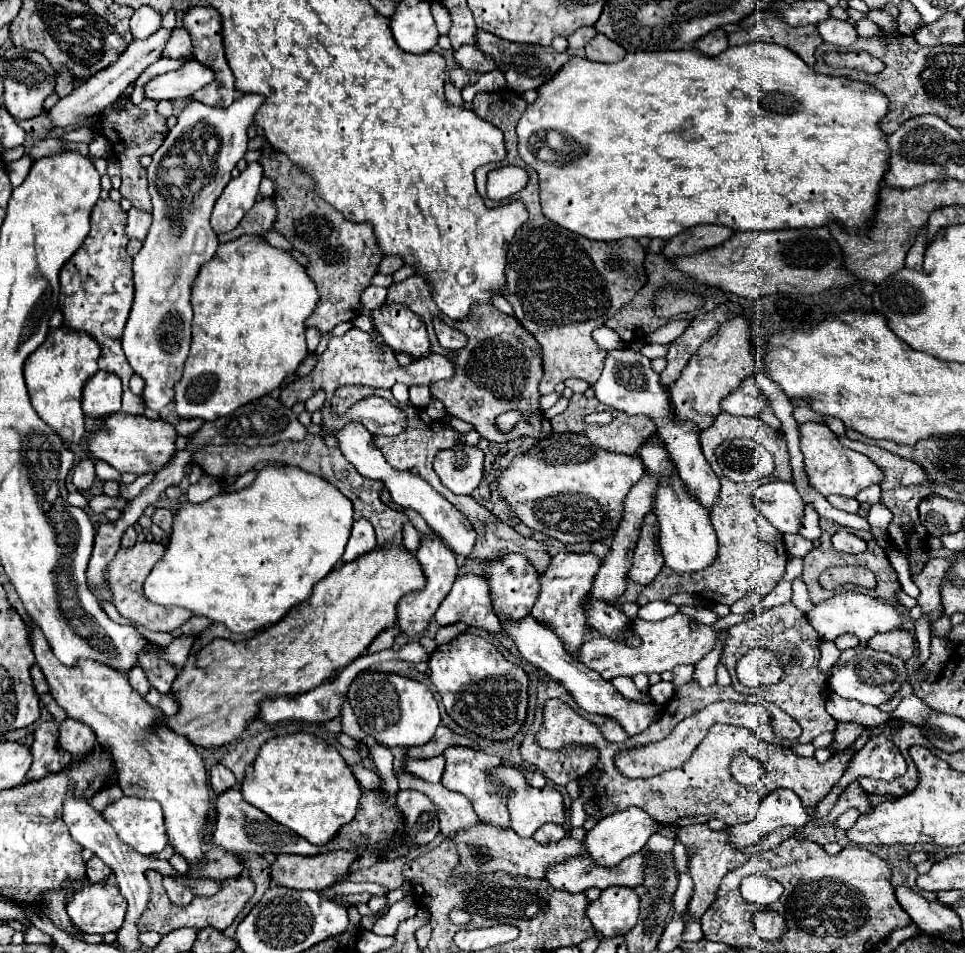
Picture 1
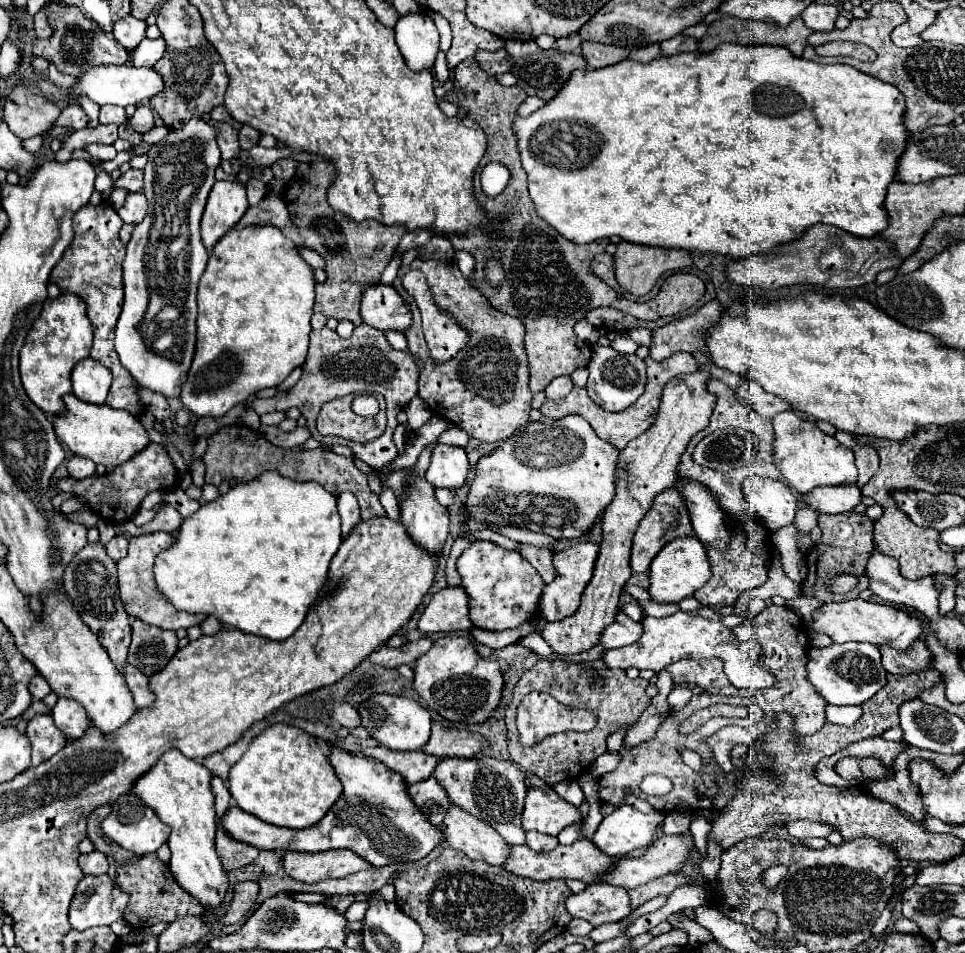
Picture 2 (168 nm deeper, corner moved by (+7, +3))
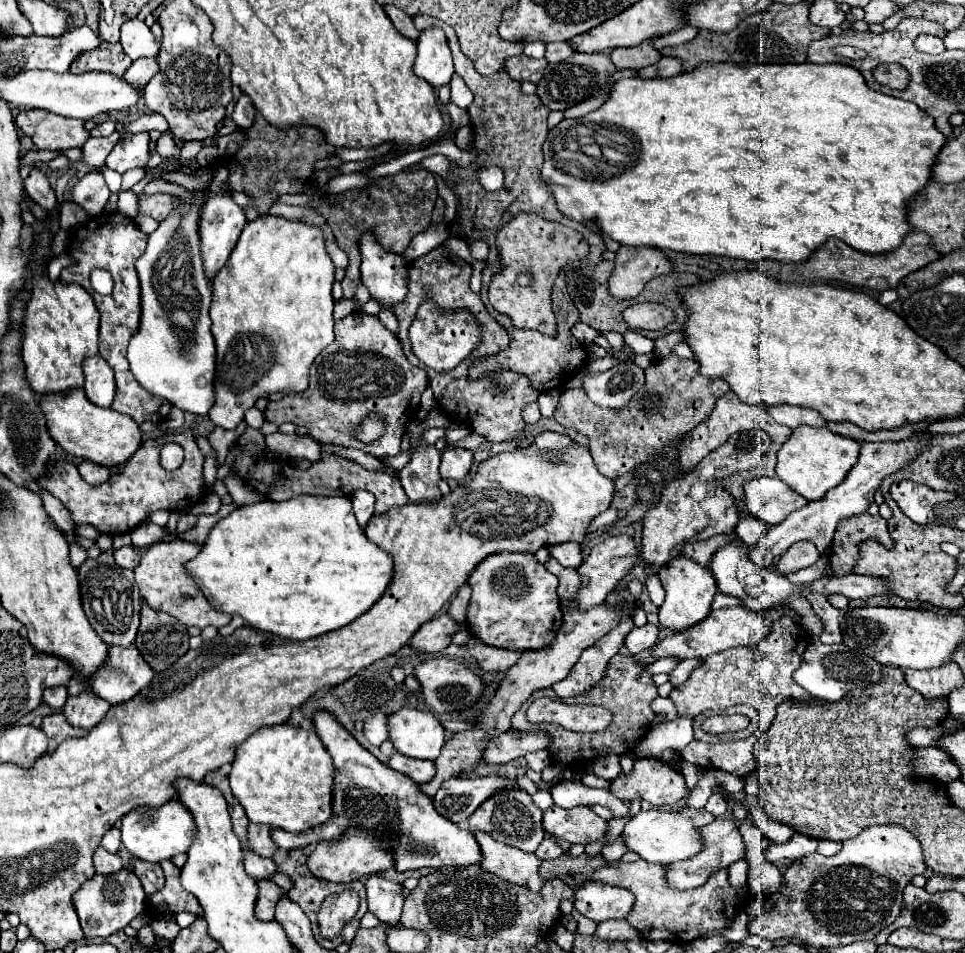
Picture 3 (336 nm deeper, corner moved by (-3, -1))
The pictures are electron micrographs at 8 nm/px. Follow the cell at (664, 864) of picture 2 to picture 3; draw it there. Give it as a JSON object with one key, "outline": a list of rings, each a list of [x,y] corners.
{"outline":[[[715,819],[713,823],[703,827],[701,839],[703,839],[703,849],[695,857],[689,857],[687,861],[669,865],[667,875],[665,875],[669,887],[673,887],[673,889],[695,889],[695,887],[703,885],[709,879],[711,873],[715,873],[715,871],[719,871],[723,867],[729,867],[731,863],[743,859],[743,855],[745,855],[745,843],[741,839],[737,823],[733,823],[733,821]]]}

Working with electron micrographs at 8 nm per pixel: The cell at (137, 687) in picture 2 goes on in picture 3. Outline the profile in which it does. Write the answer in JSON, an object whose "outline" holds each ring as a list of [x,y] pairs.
{"outline":[[[109,647],[109,659],[91,677],[91,689],[111,705],[133,699],[153,679],[151,667],[143,661],[137,647]]]}

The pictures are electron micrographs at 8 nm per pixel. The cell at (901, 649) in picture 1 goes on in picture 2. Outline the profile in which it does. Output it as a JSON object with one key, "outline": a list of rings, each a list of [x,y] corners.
{"outline":[[[915,641],[909,651],[895,651],[891,647],[881,647],[883,667],[893,675],[911,675],[929,669],[933,663],[933,653],[925,641]]]}

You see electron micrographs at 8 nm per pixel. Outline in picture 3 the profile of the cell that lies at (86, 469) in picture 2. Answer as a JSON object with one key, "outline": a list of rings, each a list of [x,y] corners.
{"outline":[[[83,461],[83,463],[79,465],[79,473],[81,473],[83,479],[85,479],[87,483],[91,483],[91,485],[99,485],[99,483],[103,483],[103,481],[109,479],[107,467],[97,465],[97,463],[91,463],[91,461]]]}

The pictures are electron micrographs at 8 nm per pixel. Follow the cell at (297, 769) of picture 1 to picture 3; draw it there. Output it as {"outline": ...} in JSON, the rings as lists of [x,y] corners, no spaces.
{"outline":[[[275,725],[259,729],[243,745],[239,745],[233,769],[229,773],[229,781],[233,795],[245,809],[251,823],[265,823],[291,833],[301,833],[325,823],[333,815],[335,765],[315,731],[305,731],[301,727],[291,725]]]}

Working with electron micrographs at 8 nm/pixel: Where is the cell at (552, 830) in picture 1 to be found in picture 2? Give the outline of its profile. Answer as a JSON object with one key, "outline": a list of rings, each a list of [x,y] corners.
{"outline":[[[537,831],[527,833],[527,847],[533,851],[553,851],[557,845],[559,845],[557,837],[549,837]]]}

